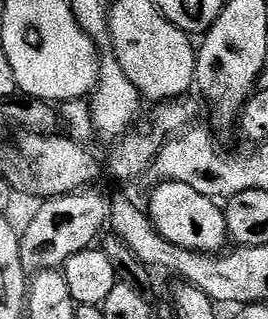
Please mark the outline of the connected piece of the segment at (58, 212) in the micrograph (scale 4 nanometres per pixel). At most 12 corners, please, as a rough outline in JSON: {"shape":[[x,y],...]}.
{"shape":[[89,187],[49,197],[20,233],[29,271],[91,249],[111,216]]}

